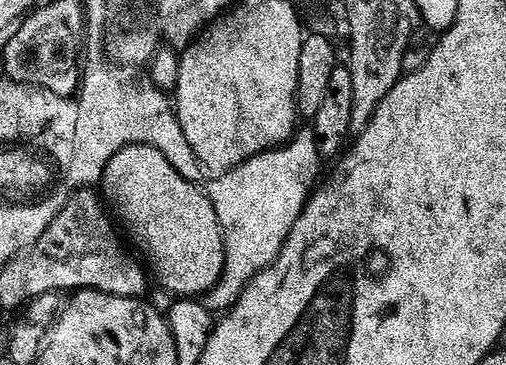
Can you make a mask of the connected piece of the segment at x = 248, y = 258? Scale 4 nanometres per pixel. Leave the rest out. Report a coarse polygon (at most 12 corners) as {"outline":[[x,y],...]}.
{"outline":[[314,128],[219,174],[206,192],[227,311],[279,259],[321,180]]}

